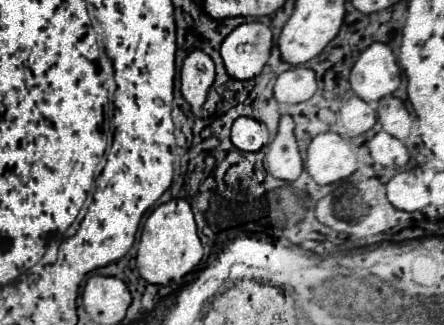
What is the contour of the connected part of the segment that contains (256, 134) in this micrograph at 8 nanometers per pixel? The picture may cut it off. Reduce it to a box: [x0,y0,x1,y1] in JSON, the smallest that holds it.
[232,117,268,151]

